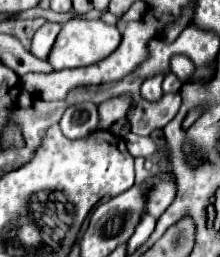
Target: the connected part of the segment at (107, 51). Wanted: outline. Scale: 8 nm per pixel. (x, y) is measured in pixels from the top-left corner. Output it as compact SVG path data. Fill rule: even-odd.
M74 18L66 22L52 46L48 62L54 66L54 70L64 70L64 68L80 68L80 66L90 66L106 56L110 56L120 44L120 30L116 26L110 26L102 20L82 20Z

